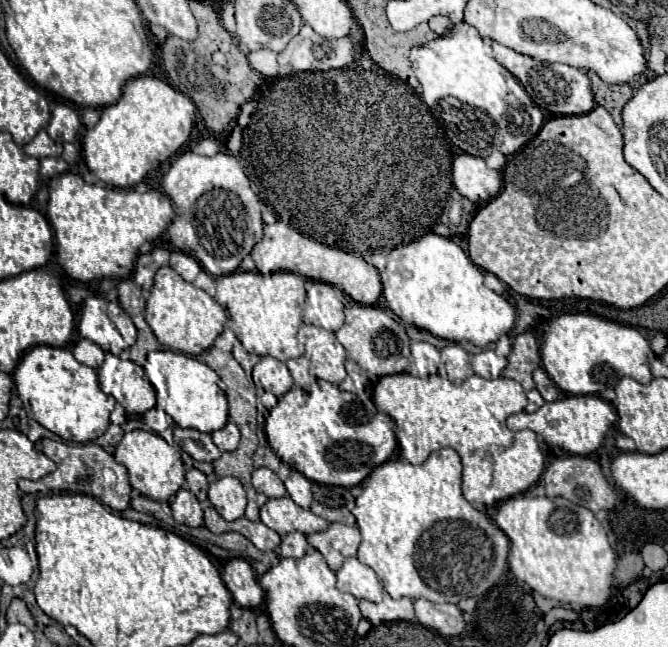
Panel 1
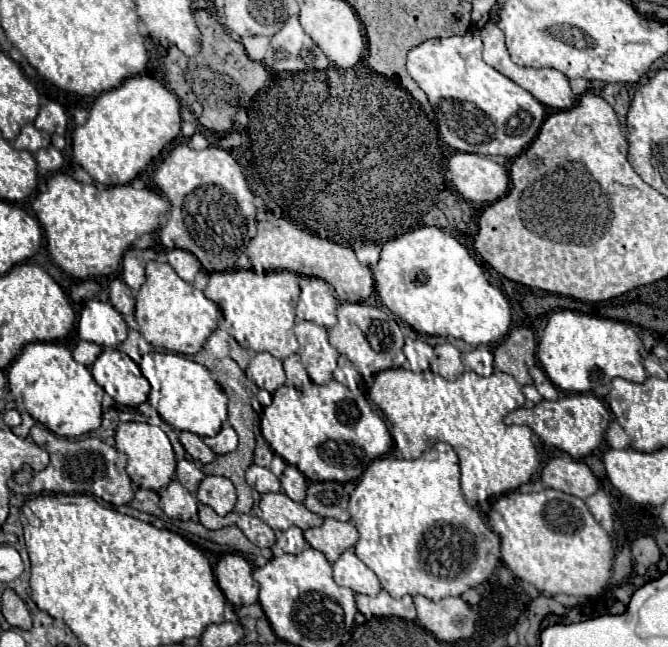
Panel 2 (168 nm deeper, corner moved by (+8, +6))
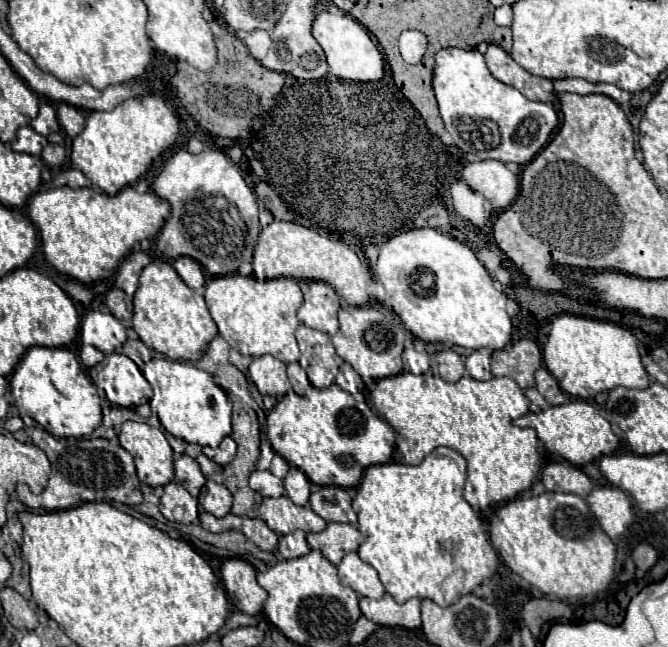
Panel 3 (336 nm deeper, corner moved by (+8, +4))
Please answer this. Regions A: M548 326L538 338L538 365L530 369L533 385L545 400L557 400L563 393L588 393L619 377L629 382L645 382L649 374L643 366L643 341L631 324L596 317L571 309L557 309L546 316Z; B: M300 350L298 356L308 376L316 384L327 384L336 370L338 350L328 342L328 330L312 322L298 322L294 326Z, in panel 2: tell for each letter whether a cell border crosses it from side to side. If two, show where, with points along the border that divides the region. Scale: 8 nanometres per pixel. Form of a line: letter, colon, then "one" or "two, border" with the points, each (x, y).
A: two, border (538, 363), (548, 379), (562, 393)
B: one

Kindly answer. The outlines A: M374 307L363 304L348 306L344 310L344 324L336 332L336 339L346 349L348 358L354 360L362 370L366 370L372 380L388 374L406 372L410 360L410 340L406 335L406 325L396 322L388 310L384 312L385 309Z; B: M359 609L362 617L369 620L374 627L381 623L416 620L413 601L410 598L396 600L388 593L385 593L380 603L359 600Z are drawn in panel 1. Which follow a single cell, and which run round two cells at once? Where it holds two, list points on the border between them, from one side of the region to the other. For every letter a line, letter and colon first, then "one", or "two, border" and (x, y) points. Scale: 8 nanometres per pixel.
A: one
B: one

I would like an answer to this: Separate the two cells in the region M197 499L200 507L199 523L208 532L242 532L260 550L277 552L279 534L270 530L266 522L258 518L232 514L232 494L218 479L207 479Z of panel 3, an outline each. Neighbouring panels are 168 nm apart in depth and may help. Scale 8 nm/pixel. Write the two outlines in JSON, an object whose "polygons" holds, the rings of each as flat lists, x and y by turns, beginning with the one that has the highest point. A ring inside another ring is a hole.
{"polygons":[[[216,478,207,479,197,499,200,511,209,512,216,518,222,518,231,513,232,494]],[[200,511,199,523,208,532,220,533,232,530,242,532,260,550,277,552,279,534,270,530,266,522,258,518,249,518,247,515,240,517,232,513,228,513,228,515,222,518,216,518,209,512]]]}

